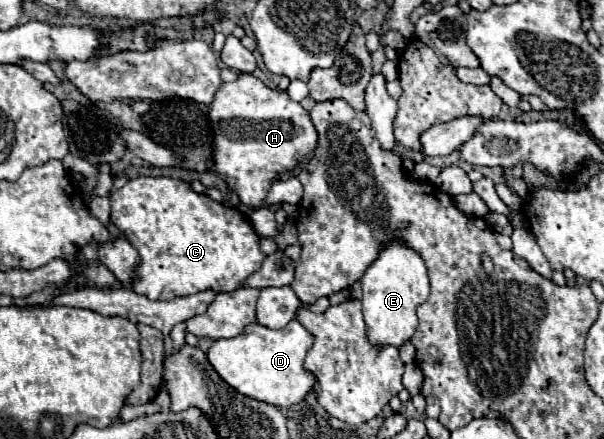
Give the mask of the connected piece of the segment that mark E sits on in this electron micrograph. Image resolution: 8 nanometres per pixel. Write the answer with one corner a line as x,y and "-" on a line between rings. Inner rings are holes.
391,238
381,246
377,260
365,270
361,284
363,284
363,316
371,344
375,346
393,344
399,348
413,336
417,328
415,308
429,298
429,276
423,258
401,238

